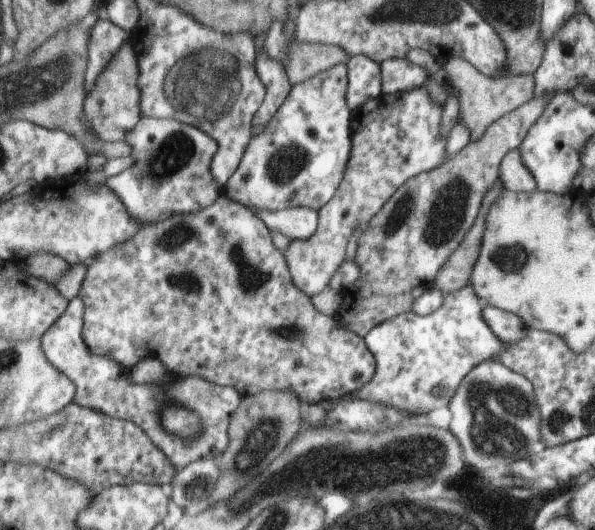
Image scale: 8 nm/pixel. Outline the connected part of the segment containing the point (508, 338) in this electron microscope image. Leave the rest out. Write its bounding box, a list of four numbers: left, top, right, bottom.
[482,304,529,344]

